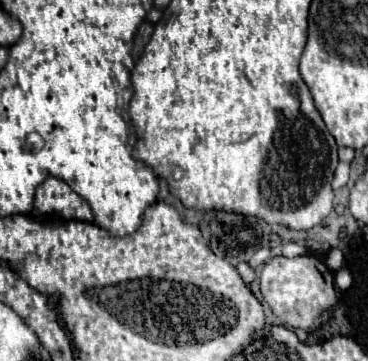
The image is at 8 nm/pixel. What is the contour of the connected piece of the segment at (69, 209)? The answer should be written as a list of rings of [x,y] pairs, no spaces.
[[[46,178],[36,192],[36,200],[34,200],[34,214],[42,216],[42,214],[58,214],[66,220],[86,220],[86,222],[94,222],[94,214],[90,204],[78,196],[64,180],[60,178]]]

